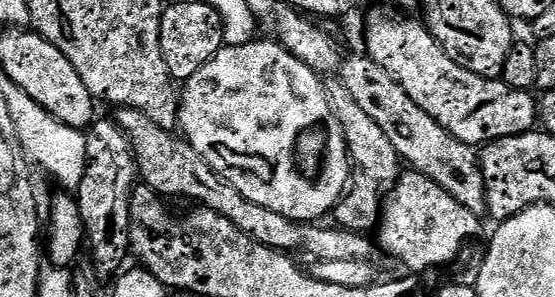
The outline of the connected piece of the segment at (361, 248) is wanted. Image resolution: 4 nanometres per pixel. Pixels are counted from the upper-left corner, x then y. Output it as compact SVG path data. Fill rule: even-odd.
M119 108L114 111L113 120L123 129L131 145L131 152L135 156L135 165L140 179L160 196L176 194L179 198L192 198L195 204L202 204L206 209L225 216L241 232L253 236L261 244L271 247L273 250L284 252L296 252L303 249L312 259L325 261L345 260L346 258L370 259L371 246L360 233L352 232L347 228L334 228L323 226L327 224L304 224L294 222L292 218L281 216L277 212L269 212L261 204L253 204L253 200L245 200L237 188L220 178L215 171L205 164L205 160L189 144L179 146L180 139L172 131L161 128L136 110Z

